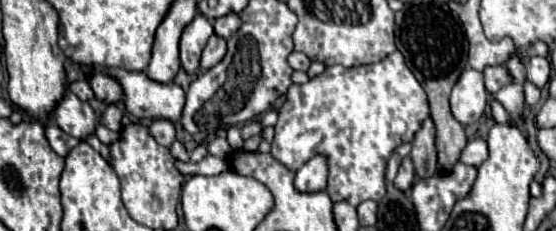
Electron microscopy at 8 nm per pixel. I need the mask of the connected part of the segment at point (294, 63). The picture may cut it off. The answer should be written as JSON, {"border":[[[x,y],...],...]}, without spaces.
{"border":[[[293,51],[287,61],[289,61],[289,65],[291,65],[295,71],[307,71],[309,65],[311,65],[311,59],[305,57],[305,53],[299,53],[299,51]]]}

